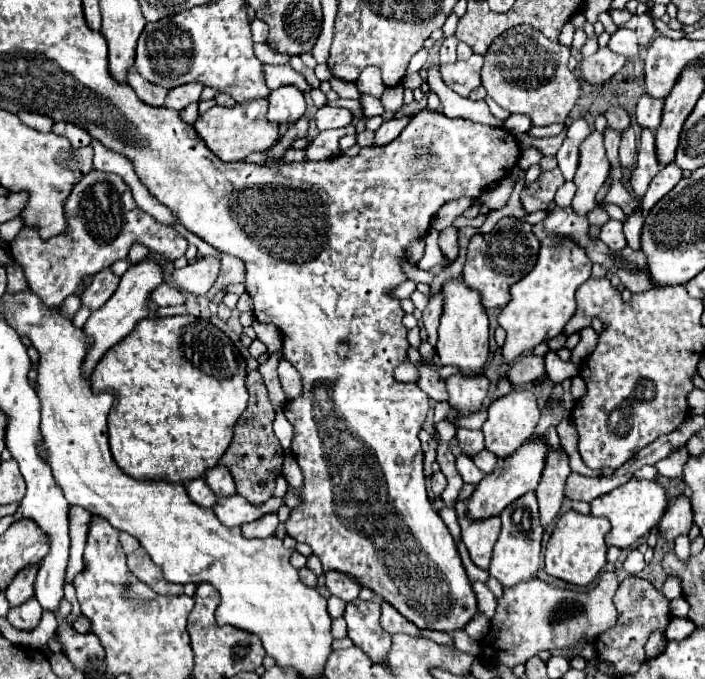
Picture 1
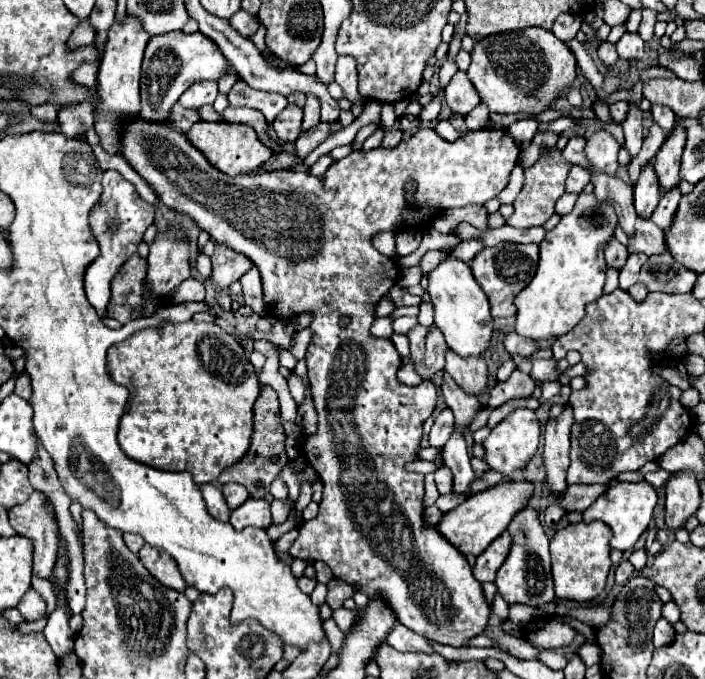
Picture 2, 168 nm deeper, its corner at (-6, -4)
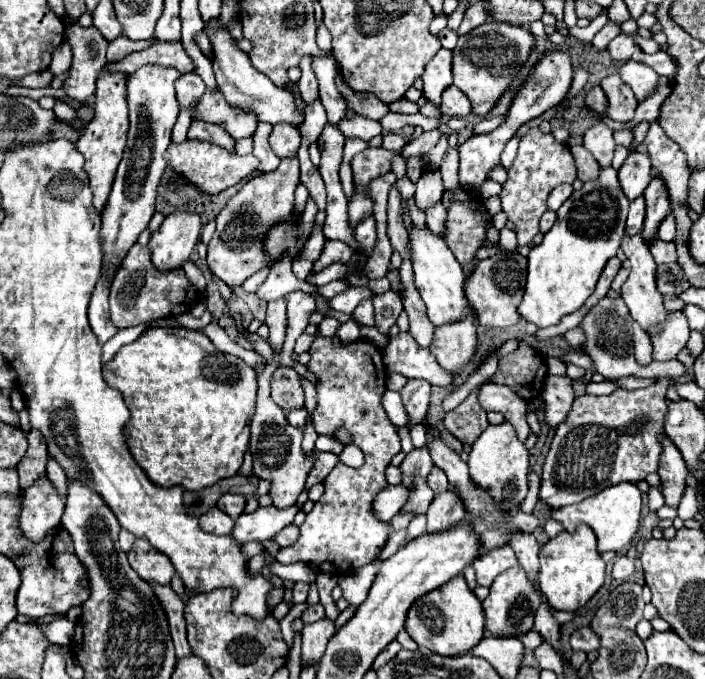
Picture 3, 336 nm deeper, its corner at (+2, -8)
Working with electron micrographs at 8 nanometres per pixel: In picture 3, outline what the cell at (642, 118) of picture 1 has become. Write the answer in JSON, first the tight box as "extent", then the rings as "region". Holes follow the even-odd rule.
{"extent":[618,152,652,200],"region":[[[632,152],[622,164],[622,168],[618,170],[618,178],[620,178],[622,190],[628,196],[628,200],[642,196],[646,186],[652,180],[652,166],[650,166],[648,156],[640,152]]]}

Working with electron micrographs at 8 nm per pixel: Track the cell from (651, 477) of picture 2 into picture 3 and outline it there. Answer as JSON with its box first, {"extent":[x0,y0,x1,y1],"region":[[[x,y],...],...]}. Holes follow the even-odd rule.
{"extent":[648,488,664,512],"region":[[[650,488],[648,492],[648,506],[650,506],[650,512],[656,512],[658,508],[664,506],[664,496],[658,488]]]}

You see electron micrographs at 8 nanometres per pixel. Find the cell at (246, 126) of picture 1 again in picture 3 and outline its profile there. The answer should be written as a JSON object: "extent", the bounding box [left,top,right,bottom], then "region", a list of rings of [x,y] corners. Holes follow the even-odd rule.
{"extent":[166,140,258,196],"region":[[[186,140],[182,144],[170,144],[170,148],[166,152],[166,160],[168,160],[168,166],[172,168],[172,172],[176,176],[180,174],[198,192],[208,194],[208,196],[220,194],[222,190],[240,184],[244,178],[252,176],[256,166],[258,166],[258,158],[254,154],[238,156],[238,154],[230,154],[228,150],[224,150],[216,144],[198,142],[198,140]]]}

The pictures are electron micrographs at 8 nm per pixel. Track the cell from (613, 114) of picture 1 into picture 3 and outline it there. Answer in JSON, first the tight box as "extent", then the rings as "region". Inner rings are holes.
{"extent":[584,84,606,114],"region":[[[596,84],[592,90],[586,92],[584,102],[586,102],[588,108],[592,108],[592,110],[604,114],[604,108],[606,108],[606,96],[604,96],[604,92],[602,92],[602,88],[600,88],[598,84]]]}

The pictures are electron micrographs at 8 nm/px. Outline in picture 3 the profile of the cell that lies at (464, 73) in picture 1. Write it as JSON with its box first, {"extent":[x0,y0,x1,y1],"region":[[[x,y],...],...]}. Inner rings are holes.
{"extent":[440,86,470,116],"region":[[[450,86],[444,90],[442,94],[442,106],[440,106],[444,116],[468,116],[470,114],[470,100],[464,96],[464,92],[460,92],[456,86]]]}

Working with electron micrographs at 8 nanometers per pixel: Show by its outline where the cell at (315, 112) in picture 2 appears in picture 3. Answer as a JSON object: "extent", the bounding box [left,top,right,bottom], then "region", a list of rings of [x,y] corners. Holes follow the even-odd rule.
{"extent":[298,56,318,104],"region":[[[304,56],[300,60],[300,70],[302,70],[302,78],[298,82],[300,86],[300,96],[302,100],[308,104],[312,102],[314,98],[318,98],[318,80],[316,80],[316,74],[312,72],[312,58],[314,56]]]}

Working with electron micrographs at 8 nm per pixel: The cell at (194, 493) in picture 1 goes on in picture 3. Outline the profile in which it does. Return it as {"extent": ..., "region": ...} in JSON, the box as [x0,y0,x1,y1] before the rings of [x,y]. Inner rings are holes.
{"extent":[200,506,234,536],"region":[[[216,506],[210,508],[204,516],[200,516],[200,528],[208,534],[228,536],[228,534],[232,534],[232,524],[234,524],[234,518],[230,518]]]}

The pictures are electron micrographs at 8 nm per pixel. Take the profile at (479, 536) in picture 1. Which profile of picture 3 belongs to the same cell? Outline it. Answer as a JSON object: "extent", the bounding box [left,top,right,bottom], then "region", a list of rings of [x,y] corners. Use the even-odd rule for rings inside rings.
{"extent":[474,546,516,586],"region":[[[510,546],[506,548],[496,548],[494,552],[488,552],[482,558],[474,560],[474,570],[476,570],[476,582],[478,586],[492,586],[492,580],[500,574],[506,572],[508,568],[516,566],[516,554],[512,552]]]}

